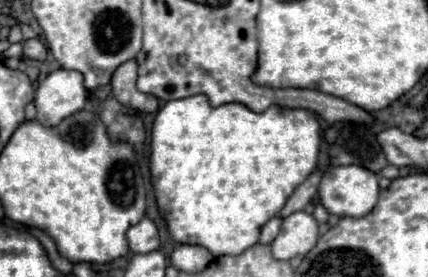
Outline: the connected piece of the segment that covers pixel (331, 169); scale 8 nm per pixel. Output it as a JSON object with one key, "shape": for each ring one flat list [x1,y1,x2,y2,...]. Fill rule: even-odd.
{"shape":[[350,164,350,166,328,166,318,188,320,202,326,206,330,214,336,214,340,218,350,216,350,218,362,218,366,216,374,204,378,202,380,186,378,186,378,176,370,172,368,168]]}

